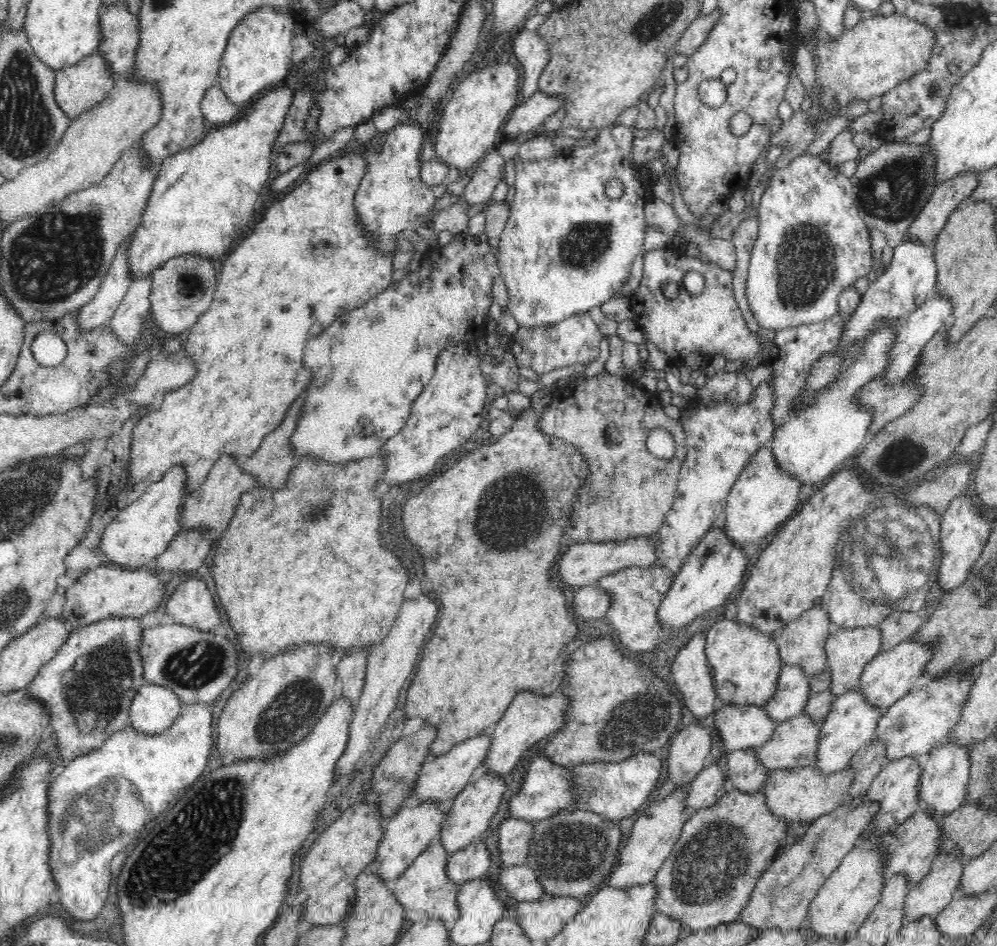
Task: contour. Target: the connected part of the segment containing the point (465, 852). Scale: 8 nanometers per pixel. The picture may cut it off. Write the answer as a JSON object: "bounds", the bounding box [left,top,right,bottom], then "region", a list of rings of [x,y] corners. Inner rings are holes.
{"bounds":[447,840,490,885],"region":[[[484,840],[466,844],[460,851],[451,853],[447,860],[447,876],[460,885],[468,880],[485,877],[490,868],[490,852]]]}

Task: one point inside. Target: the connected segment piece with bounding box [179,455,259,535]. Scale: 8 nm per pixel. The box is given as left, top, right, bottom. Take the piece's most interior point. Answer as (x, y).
(211, 506)

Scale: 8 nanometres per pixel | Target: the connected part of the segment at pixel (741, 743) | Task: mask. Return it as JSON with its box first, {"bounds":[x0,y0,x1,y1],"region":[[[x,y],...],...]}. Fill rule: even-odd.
{"bounds":[714,704,777,753],"region":[[[725,704],[714,716],[714,726],[724,740],[725,753],[756,750],[770,740],[777,725],[764,706]]]}

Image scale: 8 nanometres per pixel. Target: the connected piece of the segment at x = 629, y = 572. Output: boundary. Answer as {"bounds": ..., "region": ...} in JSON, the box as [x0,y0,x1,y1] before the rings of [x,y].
{"bounds":[598,564,674,652],"region":[[[655,564],[653,567],[630,567],[599,578],[598,585],[611,596],[611,605],[607,609],[606,620],[614,624],[620,644],[632,652],[654,651],[667,641],[669,633],[658,626],[657,610],[666,598],[674,582],[674,573],[670,568]]]}

